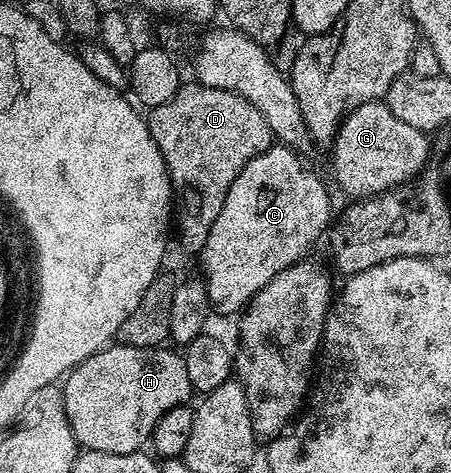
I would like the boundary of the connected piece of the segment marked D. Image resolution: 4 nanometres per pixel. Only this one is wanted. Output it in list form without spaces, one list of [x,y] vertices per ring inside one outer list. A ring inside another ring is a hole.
[[[197,81],[183,82],[179,86],[178,92],[172,97],[172,101],[168,101],[164,105],[156,105],[149,108],[148,122],[150,124],[150,132],[156,141],[156,145],[160,149],[160,153],[166,162],[166,172],[170,174],[170,186],[172,195],[176,202],[173,204],[172,211],[176,216],[176,227],[178,223],[178,235],[182,238],[182,247],[186,251],[201,252],[202,247],[206,243],[208,233],[212,229],[212,225],[216,221],[216,217],[220,213],[220,209],[224,205],[224,201],[228,197],[228,189],[232,189],[232,181],[236,181],[236,177],[240,177],[240,173],[244,169],[244,165],[248,165],[248,161],[252,161],[252,157],[256,157],[260,153],[264,153],[272,145],[272,132],[268,121],[260,113],[260,109],[256,109],[256,105],[252,105],[242,95],[238,95],[235,91],[225,91],[224,89],[216,89],[215,87],[206,87]]]

